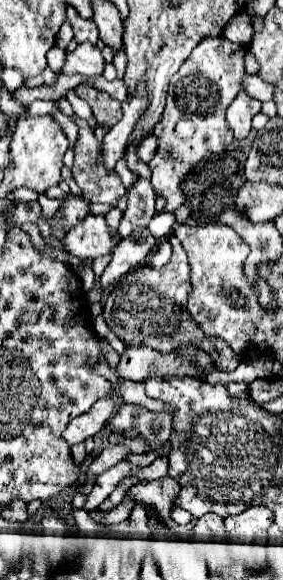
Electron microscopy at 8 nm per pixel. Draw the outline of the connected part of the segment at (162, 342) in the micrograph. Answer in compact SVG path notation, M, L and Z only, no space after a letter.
M173 233L169 235L169 239L175 239L175 247L173 257L165 265L165 269L143 265L129 271L125 277L113 283L113 287L107 293L107 299L103 301L105 321L123 343L147 345L155 351L165 353L177 349L183 343L193 343L213 357L219 371L233 371L241 363L241 357L233 355L233 351L229 351L229 347L221 343L221 339L205 339L205 335L201 335L201 329L197 327L197 323L193 323L187 311L187 295L191 291L187 253Z

